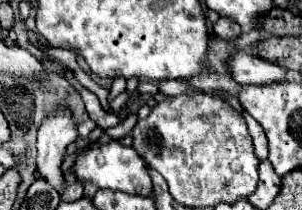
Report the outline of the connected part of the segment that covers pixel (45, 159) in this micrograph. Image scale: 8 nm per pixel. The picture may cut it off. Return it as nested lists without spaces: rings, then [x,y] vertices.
[[[58,109],[48,115],[38,129],[38,173],[58,193],[64,193],[66,189],[66,179],[62,173],[66,147],[76,139],[76,125],[66,109]]]

